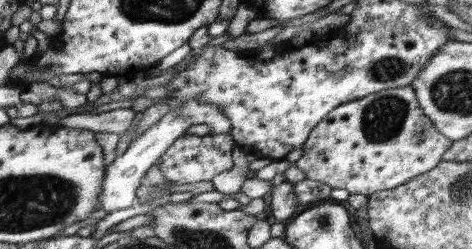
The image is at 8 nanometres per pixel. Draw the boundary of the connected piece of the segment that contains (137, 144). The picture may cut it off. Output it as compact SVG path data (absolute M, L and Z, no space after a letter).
M199 100L181 101L179 108L170 108L159 122L155 122L149 130L145 130L141 136L131 141L129 148L121 156L117 155L117 158L109 164L109 168L105 171L105 182L101 185L101 197L97 197L99 208L110 213L129 208L137 202L137 188L145 182L147 170L166 154L167 150L187 132L187 128L192 124L207 124L212 134L227 134L231 131L230 120L221 112L219 106L211 102L209 104L199 102Z

